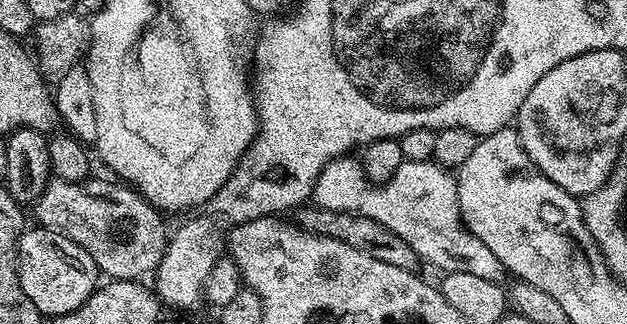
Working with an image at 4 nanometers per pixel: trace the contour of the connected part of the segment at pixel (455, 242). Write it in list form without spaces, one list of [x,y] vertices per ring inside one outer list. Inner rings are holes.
[[[351,156],[333,159],[315,181],[313,202],[320,210],[364,214],[377,220],[377,224],[389,228],[389,232],[397,232],[422,261],[424,258],[440,266],[440,271],[460,270],[494,282],[504,277],[501,260],[463,225],[459,217],[459,183],[448,167],[435,160],[403,162],[388,182],[376,184],[370,182],[362,165],[353,159]]]

